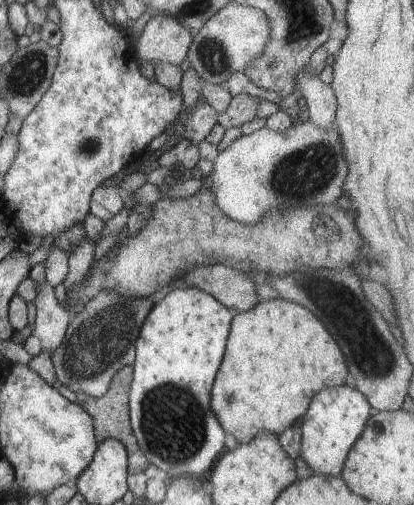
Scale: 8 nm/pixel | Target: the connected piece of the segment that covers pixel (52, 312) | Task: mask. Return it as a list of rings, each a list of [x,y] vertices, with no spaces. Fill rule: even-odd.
[[[46,281],[36,285],[34,328],[22,343],[30,356],[42,351],[51,352],[63,339],[70,314],[54,297],[54,288]]]

